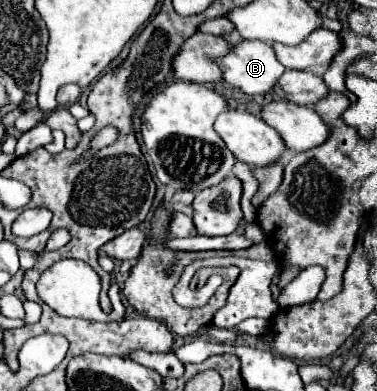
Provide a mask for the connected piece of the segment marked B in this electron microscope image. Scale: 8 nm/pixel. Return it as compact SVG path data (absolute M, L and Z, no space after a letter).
M240 41L226 57L218 61L226 83L248 95L270 93L284 73L274 49L262 41Z

